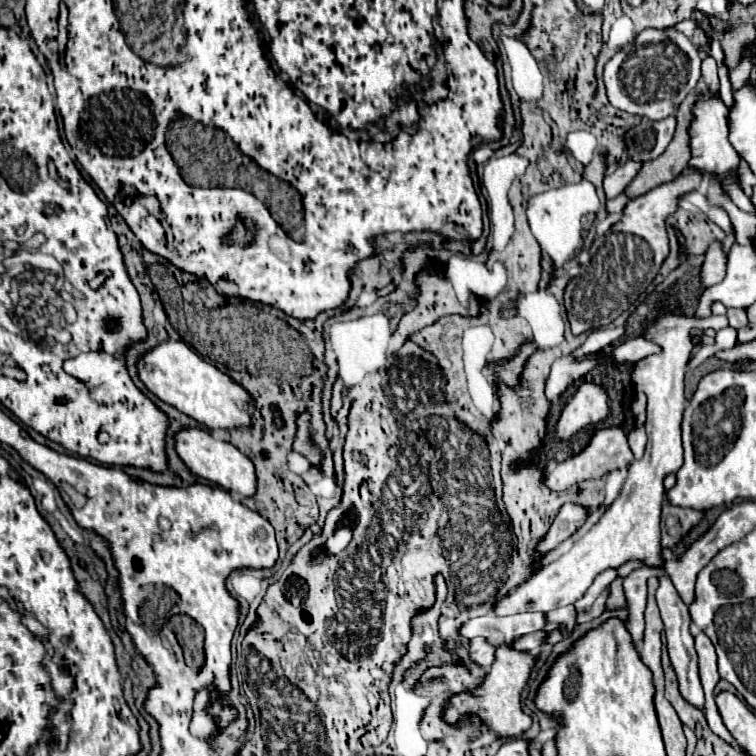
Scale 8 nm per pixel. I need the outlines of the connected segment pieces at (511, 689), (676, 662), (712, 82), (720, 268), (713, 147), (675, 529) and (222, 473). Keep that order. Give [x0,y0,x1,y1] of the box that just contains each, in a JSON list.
[[442,644,534,740],[656,576,704,710],[702,56,720,92],[700,242,726,290],[688,90,740,194],[660,504,704,544],[174,428,256,496]]

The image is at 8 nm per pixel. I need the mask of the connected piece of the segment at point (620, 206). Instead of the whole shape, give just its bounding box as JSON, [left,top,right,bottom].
[606,194,628,214]

